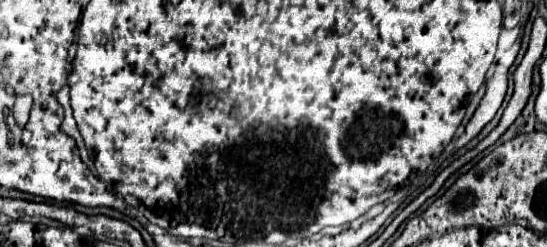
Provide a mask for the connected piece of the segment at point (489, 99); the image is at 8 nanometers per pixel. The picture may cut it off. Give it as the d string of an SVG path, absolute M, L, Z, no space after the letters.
M521 37L517 39L511 50L507 50L495 64L495 72L493 76L489 78L487 82L487 90L485 90L485 96L479 104L479 108L475 110L471 122L467 124L467 132L463 132L459 138L453 140L453 146L455 148L463 148L471 138L475 138L481 128L491 122L491 118L495 116L495 112L499 110L503 98L505 98L505 92L507 92L507 72L511 68L511 64L515 62L515 56L517 56L517 50L520 48Z

